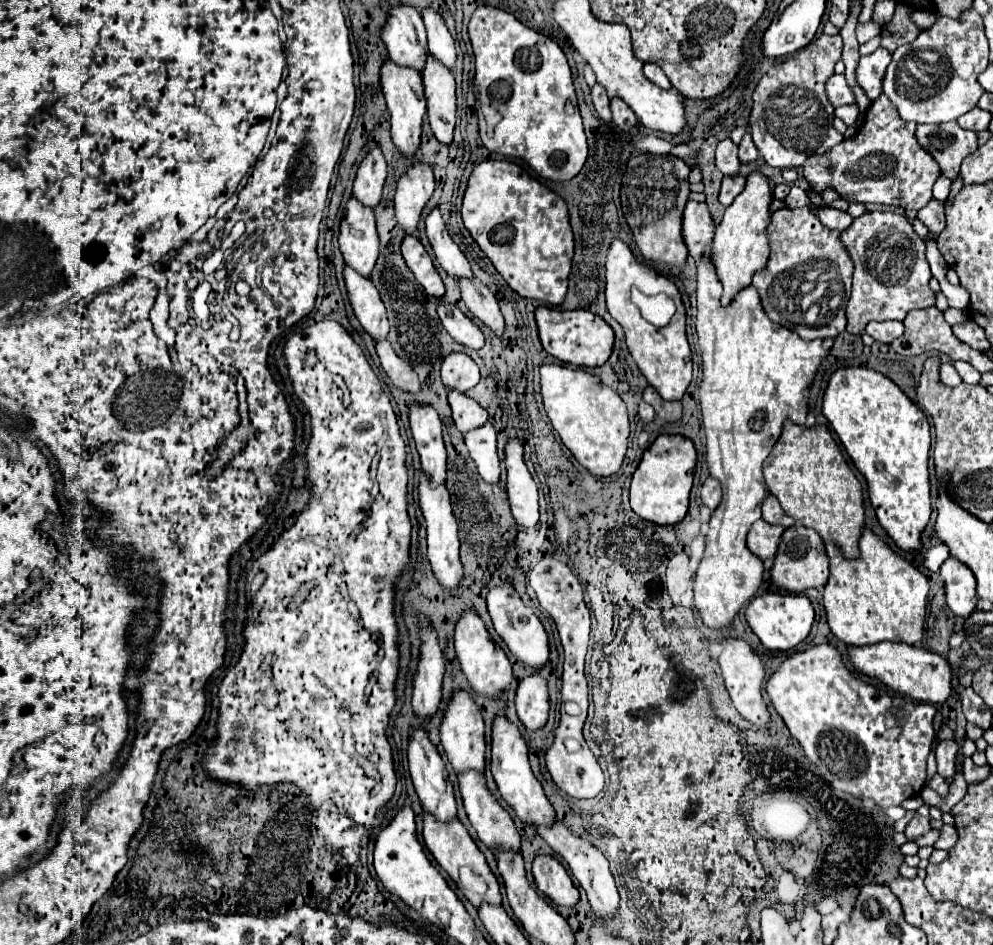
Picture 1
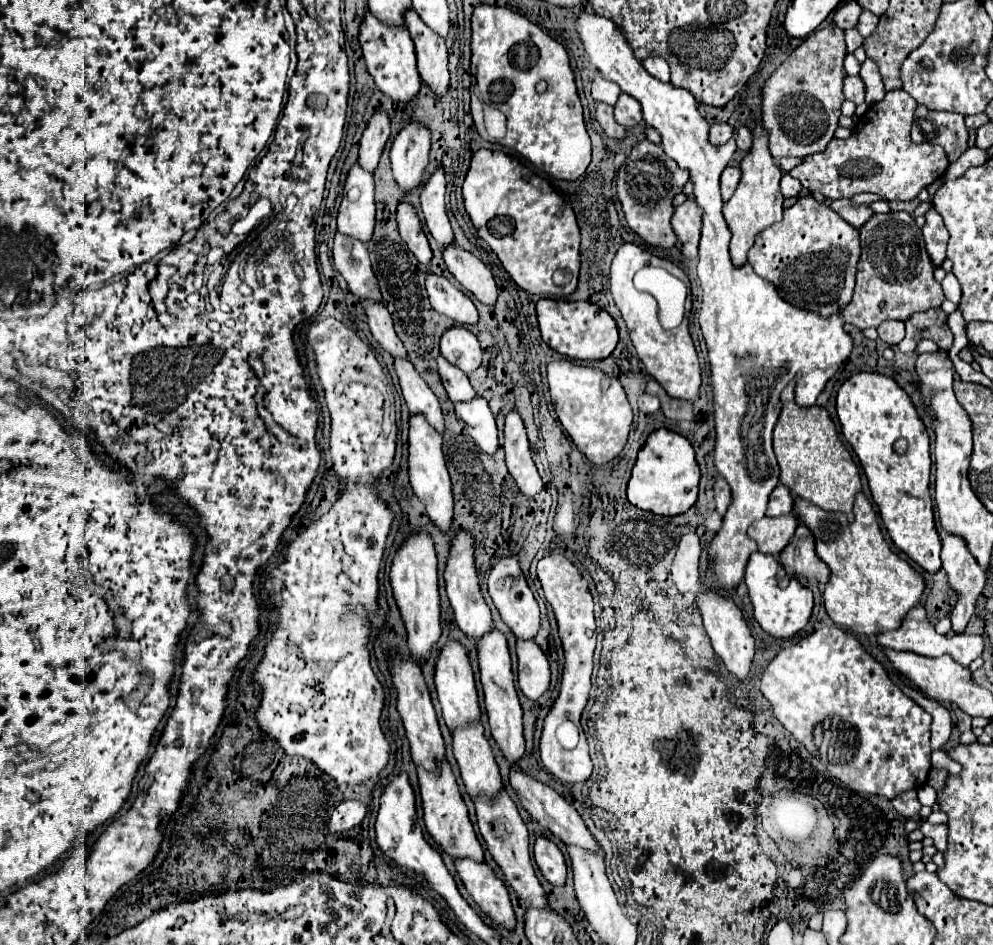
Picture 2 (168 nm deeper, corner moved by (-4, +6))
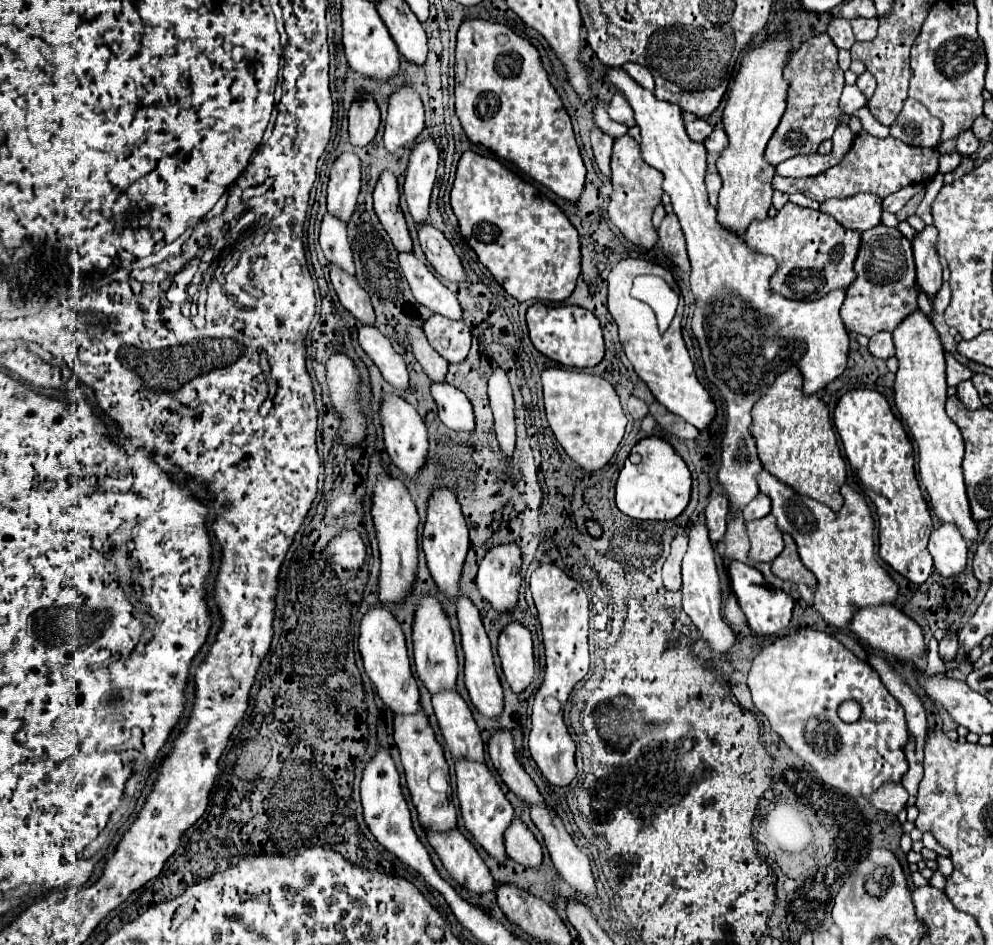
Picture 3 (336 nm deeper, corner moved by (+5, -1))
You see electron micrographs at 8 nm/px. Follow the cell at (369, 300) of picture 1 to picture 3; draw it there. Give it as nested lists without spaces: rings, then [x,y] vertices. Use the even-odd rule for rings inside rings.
[[[325,215],[321,229],[319,229],[319,243],[321,249],[329,261],[329,265],[341,267],[345,273],[355,277],[355,267],[353,267],[353,255],[351,247],[347,241],[347,227],[343,221],[339,221],[333,215]]]

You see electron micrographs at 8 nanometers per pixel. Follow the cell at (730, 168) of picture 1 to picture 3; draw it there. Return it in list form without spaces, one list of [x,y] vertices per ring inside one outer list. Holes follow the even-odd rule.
[[[695,119],[695,121],[691,121],[691,123],[685,123],[685,129],[687,129],[689,137],[691,137],[693,141],[697,141],[697,143],[703,143],[705,137],[709,137],[711,131],[713,131],[713,127],[711,127],[705,119]]]

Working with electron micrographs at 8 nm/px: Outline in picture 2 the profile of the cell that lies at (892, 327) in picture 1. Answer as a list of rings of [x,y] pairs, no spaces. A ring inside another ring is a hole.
[[[886,320],[878,326],[878,334],[880,334],[880,340],[890,344],[890,346],[898,346],[904,338],[904,322],[900,320]]]

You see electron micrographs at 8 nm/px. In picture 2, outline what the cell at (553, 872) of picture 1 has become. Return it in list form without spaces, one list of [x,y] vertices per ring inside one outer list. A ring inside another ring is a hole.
[[[536,838],[534,842],[534,860],[542,872],[542,876],[554,884],[564,886],[566,882],[566,862],[558,846],[548,838]]]

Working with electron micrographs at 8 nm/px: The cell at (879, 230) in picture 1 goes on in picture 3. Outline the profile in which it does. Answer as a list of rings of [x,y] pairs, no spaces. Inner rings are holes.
[[[877,225],[861,233],[861,247],[855,259],[857,279],[847,289],[847,297],[841,307],[841,319],[847,331],[871,337],[879,331],[895,331],[895,327],[917,311],[917,281],[911,241],[901,235],[897,227]],[[909,255],[909,259],[907,259]]]

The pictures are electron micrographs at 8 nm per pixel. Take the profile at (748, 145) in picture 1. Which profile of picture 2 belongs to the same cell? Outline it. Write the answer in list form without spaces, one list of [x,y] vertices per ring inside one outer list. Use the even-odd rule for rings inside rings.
[[[740,126],[738,130],[736,130],[736,146],[740,148],[740,150],[748,150],[750,148],[750,138],[752,138],[752,134],[750,134],[750,130],[746,128],[746,126]]]

